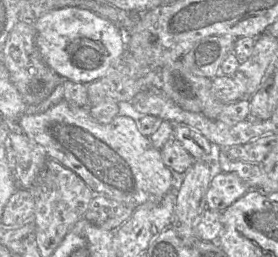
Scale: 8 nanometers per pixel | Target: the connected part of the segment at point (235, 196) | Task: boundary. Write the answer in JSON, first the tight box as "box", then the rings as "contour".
{"box":[206,171,251,211],"contour":[[[215,171],[206,193],[208,209],[223,211],[251,190],[235,173]]]}

